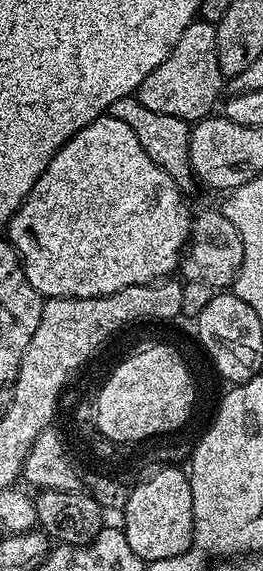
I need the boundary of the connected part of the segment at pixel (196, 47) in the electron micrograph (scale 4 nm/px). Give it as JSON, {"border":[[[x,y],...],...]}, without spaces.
{"border":[[[196,19],[184,31],[184,35],[176,39],[176,47],[172,47],[164,63],[153,69],[144,83],[140,83],[136,96],[144,107],[160,115],[176,115],[176,119],[193,123],[215,112],[223,96],[222,84],[224,78],[218,58],[218,30],[211,22]]]}

